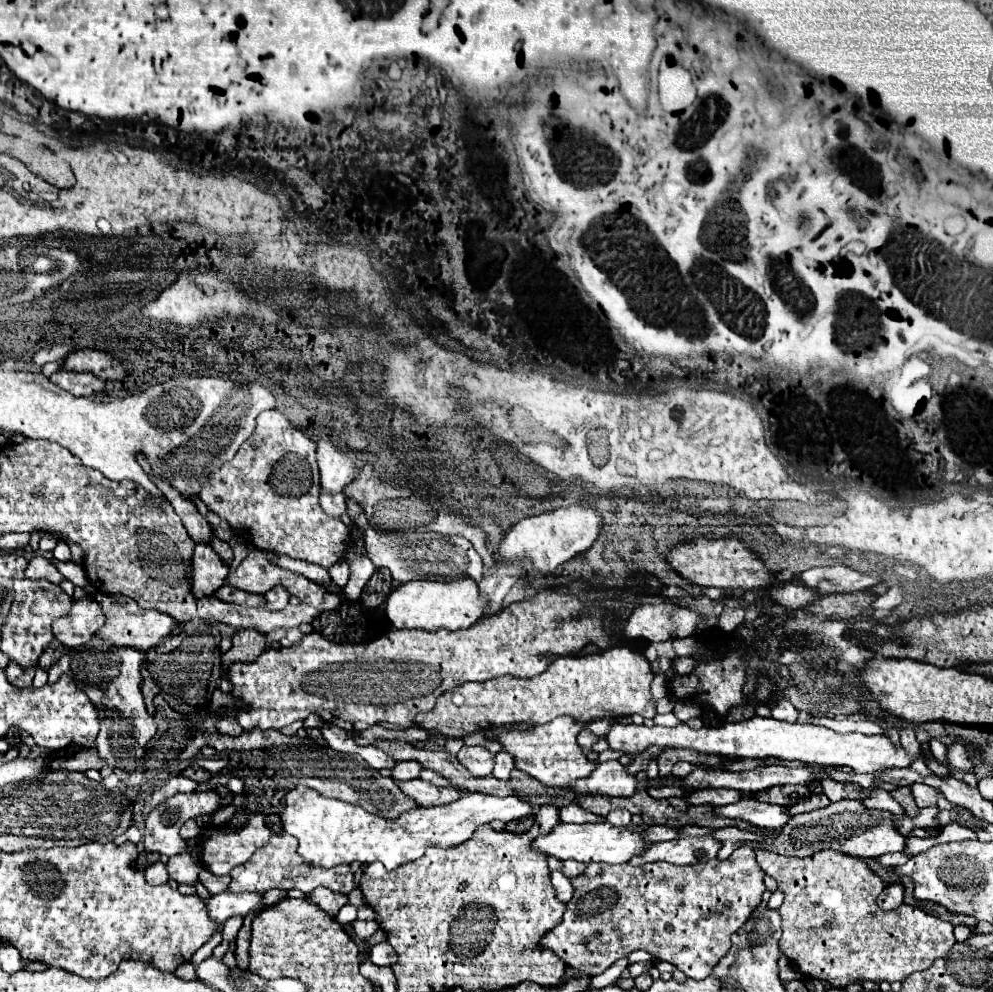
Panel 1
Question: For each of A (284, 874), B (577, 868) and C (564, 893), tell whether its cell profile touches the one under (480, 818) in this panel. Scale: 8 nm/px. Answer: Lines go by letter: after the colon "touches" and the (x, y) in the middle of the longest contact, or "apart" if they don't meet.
A: touches (304, 858)
B: apart
C: apart

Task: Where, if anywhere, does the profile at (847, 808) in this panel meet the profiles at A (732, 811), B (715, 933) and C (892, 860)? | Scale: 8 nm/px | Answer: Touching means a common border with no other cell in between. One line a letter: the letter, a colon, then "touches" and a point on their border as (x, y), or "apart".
A: touches (786, 824)
B: touches (734, 850)
C: touches (888, 853)

